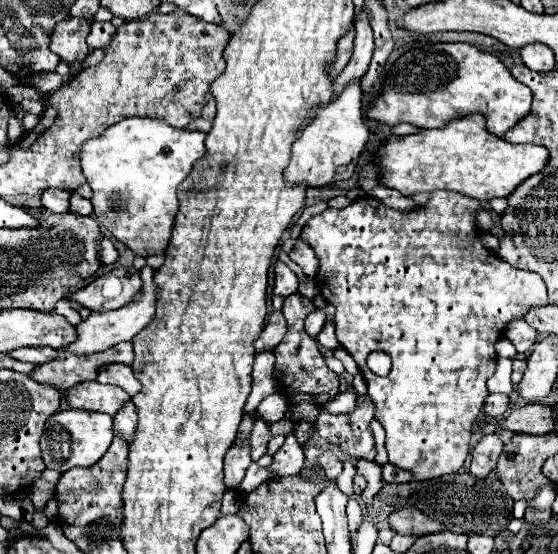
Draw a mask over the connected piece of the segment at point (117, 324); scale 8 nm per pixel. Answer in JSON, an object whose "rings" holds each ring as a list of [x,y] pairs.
{"rings":[[[145,266],[139,270],[141,280],[143,280],[143,292],[127,306],[117,308],[117,310],[109,310],[109,312],[93,312],[87,320],[77,324],[77,332],[79,338],[67,346],[69,352],[73,354],[93,354],[93,352],[103,352],[105,348],[111,348],[113,344],[119,342],[131,342],[131,338],[135,334],[139,334],[155,316],[155,300],[157,300],[157,286],[153,284],[153,268]]]}

